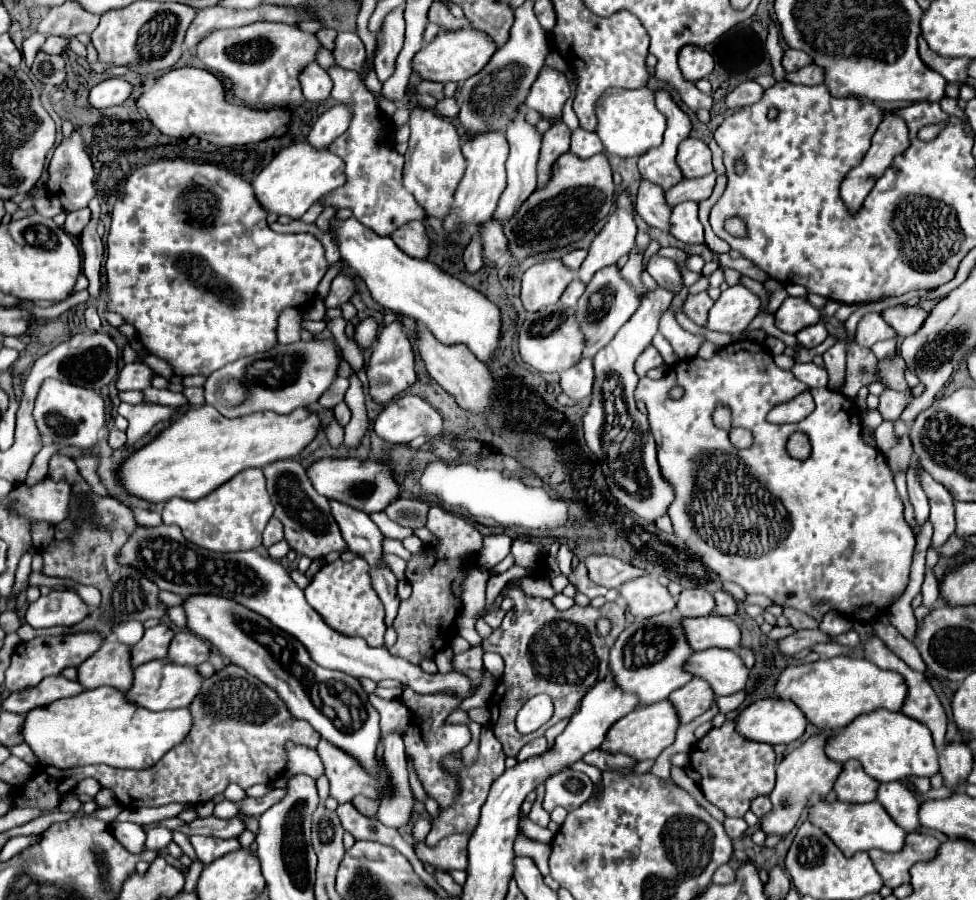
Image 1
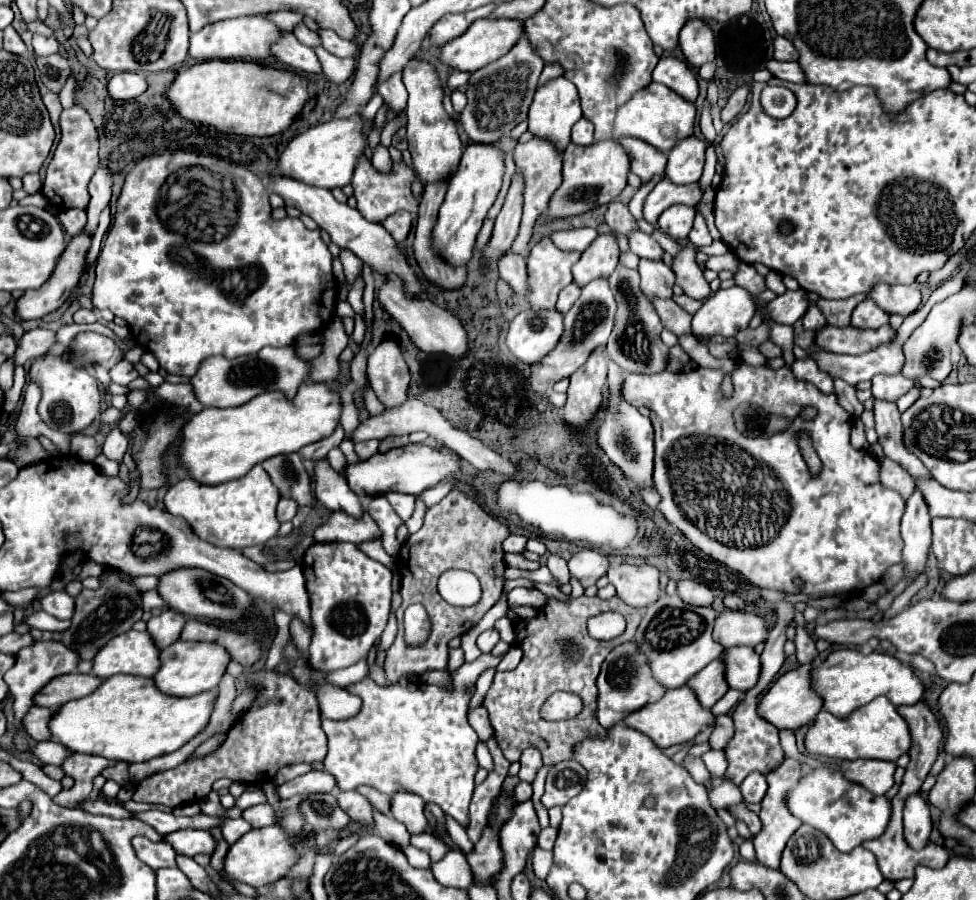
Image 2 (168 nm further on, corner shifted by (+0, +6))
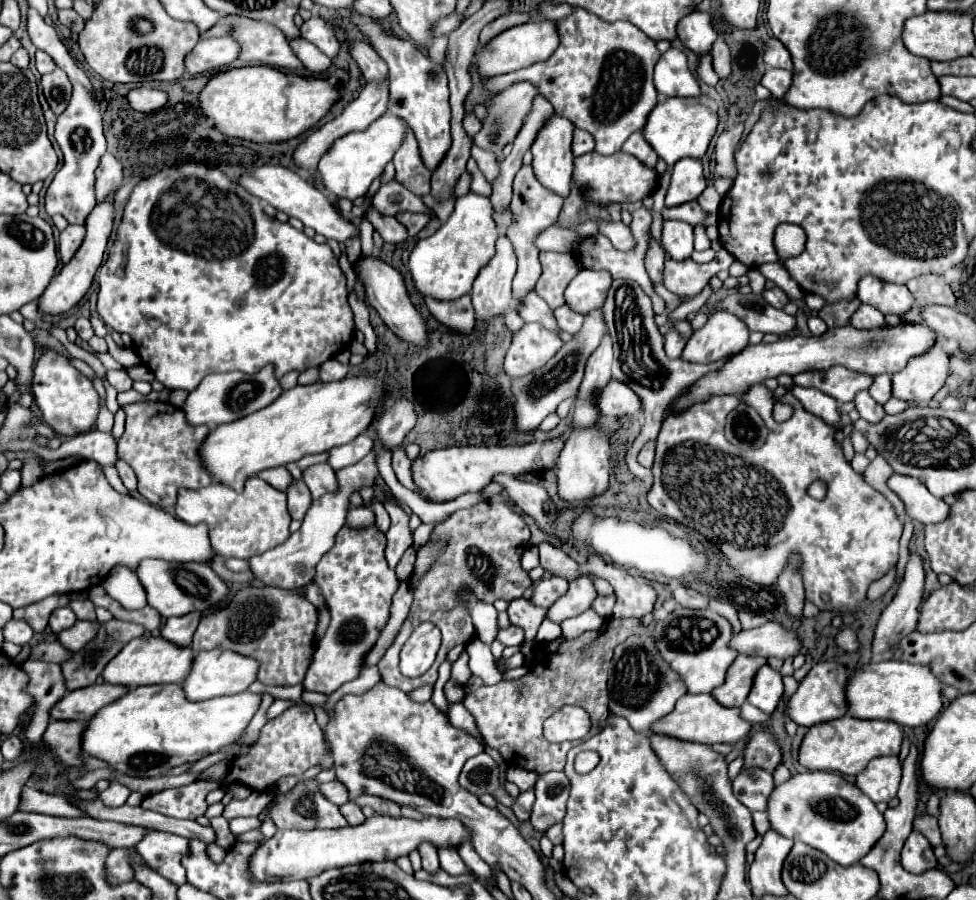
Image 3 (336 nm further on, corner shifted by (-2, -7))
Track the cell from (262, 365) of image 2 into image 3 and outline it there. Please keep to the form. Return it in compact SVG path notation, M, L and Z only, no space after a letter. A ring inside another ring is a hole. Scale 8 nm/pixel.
M272 365L264 367L262 371L258 371L254 375L240 373L240 371L210 373L200 381L200 385L192 393L188 393L188 399L182 405L182 409L184 409L188 423L216 427L216 425L230 423L230 421L236 421L240 417L246 417L258 409L264 409L266 405L276 401L282 395L282 391L284 389L282 389L280 381L276 379Z

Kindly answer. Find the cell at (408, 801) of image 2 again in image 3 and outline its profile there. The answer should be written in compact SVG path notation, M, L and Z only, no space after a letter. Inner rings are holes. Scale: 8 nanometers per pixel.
M420 843L420 847L418 847L418 853L422 855L422 867L426 869L426 871L436 871L440 865L438 865L438 853L436 853L438 849L436 847L432 847L432 843Z

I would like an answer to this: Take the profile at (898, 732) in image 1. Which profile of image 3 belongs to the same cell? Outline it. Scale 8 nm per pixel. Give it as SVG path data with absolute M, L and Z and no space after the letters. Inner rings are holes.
M844 715L834 721L818 723L808 729L800 745L800 765L812 771L836 771L842 775L858 775L868 761L880 755L898 755L902 745L902 727L892 721L860 721Z

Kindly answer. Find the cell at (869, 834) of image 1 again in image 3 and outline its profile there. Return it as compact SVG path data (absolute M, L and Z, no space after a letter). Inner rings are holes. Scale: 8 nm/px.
M828 771L798 773L778 785L768 799L768 817L772 829L780 835L802 841L844 867L858 863L886 831L884 817L872 799L856 785Z

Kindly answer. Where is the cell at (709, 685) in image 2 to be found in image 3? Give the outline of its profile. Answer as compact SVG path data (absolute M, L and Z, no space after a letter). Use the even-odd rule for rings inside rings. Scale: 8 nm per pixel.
M738 655L732 667L728 667L726 681L720 687L714 687L710 695L722 705L722 707L740 707L746 701L746 695L752 687L752 677L760 665L764 665L766 659L762 657L750 657L750 655Z

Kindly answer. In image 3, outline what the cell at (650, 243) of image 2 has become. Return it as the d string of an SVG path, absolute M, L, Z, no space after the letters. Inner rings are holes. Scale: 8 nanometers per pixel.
M598 219L598 225L600 225L600 233L604 237L608 237L618 251L628 251L628 249L636 247L636 239L632 239L630 227L626 227L622 221L620 223L612 223L612 221Z

